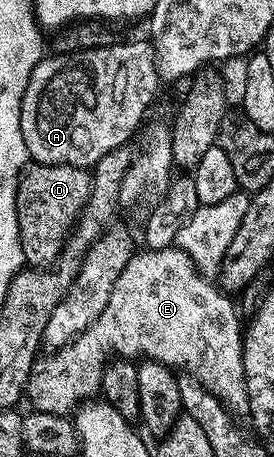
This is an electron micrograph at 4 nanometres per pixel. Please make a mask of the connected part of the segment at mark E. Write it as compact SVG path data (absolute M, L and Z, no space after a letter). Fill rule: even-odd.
M178 248L164 250L141 249L129 259L110 292L110 302L98 316L72 342L60 349L53 349L49 358L37 361L28 380L27 397L32 397L33 407L51 414L71 415L78 404L95 399L100 394L104 368L115 356L129 360L161 362L163 366L180 372L185 366L187 373L201 382L234 416L248 414L248 389L244 379L244 339L242 322L236 315L236 306L229 295L215 281L209 280Z

